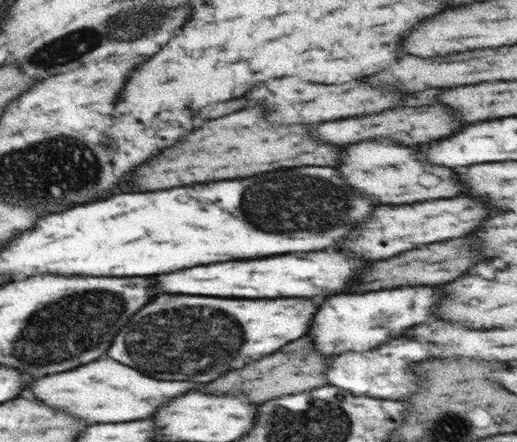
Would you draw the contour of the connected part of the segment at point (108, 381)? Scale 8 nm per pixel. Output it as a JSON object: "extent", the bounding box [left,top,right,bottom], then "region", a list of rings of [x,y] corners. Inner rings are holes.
{"extent":[28,357,200,423],"region":[[[108,357],[78,367],[76,371],[64,371],[56,375],[48,375],[42,379],[36,379],[28,385],[28,391],[53,409],[64,409],[66,413],[84,419],[88,423],[124,423],[124,421],[136,421],[136,419],[148,419],[156,409],[166,403],[168,399],[176,395],[184,395],[190,389],[200,387],[198,383],[190,381],[156,381],[152,377],[146,377],[132,367],[126,367],[122,363],[116,363]]]}

